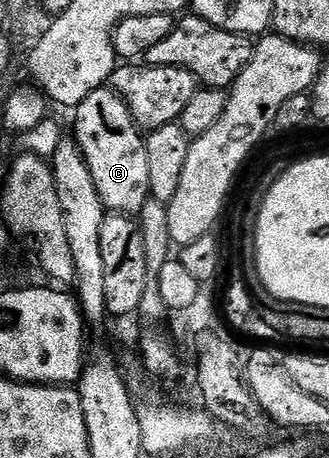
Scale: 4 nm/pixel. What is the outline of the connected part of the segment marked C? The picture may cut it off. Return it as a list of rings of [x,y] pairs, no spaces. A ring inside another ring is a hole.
[[[105,84],[74,107],[74,114],[74,137],[86,160],[86,168],[90,168],[90,176],[94,176],[105,211],[139,215],[150,197],[150,164],[146,160],[146,138],[136,125],[132,109],[117,90]]]

